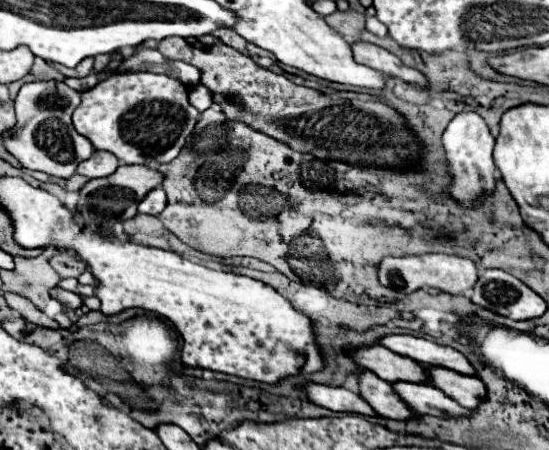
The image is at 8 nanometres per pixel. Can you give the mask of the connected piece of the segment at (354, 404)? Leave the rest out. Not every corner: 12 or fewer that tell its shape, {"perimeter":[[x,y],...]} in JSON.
{"perimeter":[[309,383],[315,405],[337,413],[377,417],[363,397],[345,387]]}

